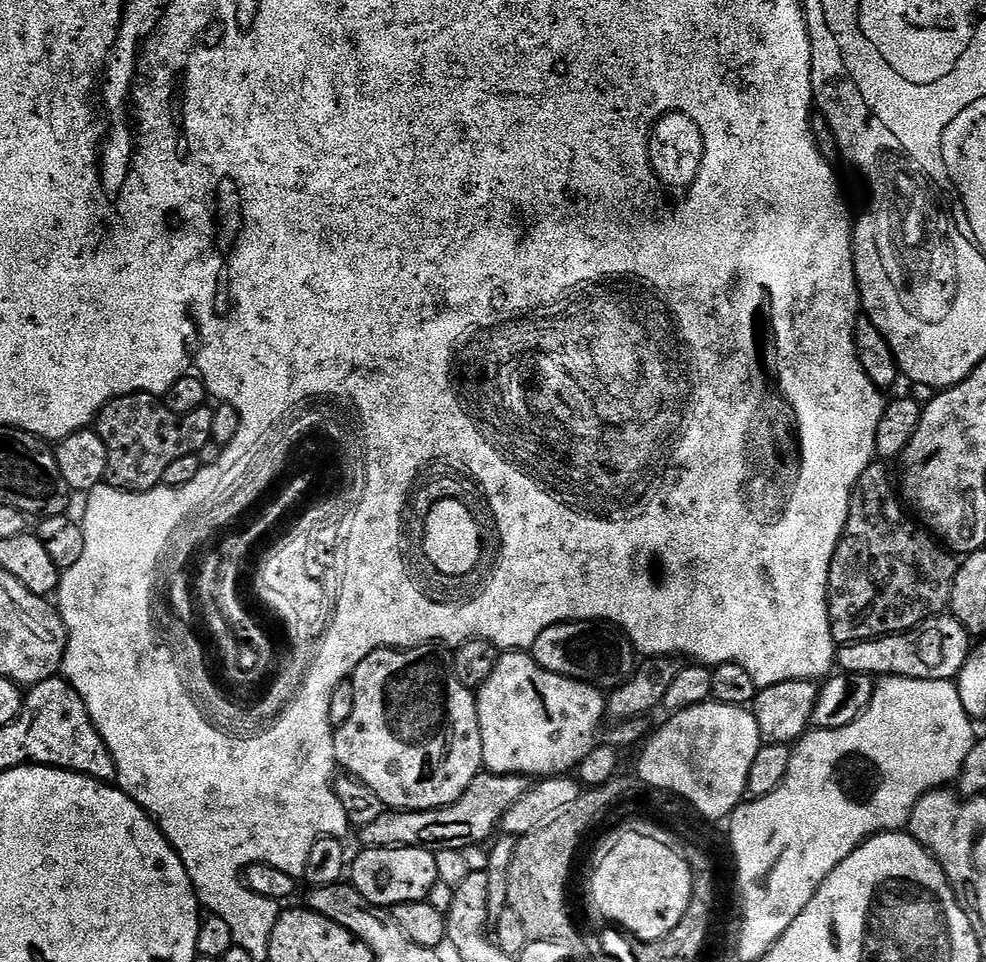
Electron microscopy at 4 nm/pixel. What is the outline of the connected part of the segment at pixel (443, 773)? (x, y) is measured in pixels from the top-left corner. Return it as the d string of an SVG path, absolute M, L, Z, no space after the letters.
M425 646L423 648L379 648L377 652L371 652L350 677L350 682L354 686L354 714L346 718L346 722L341 728L334 732L334 754L336 763L347 775L354 776L361 780L378 798L384 803L385 809L399 810L402 812L428 812L431 808L444 808L463 794L474 782L474 778L480 775L484 768L482 758L482 734L478 726L478 710L476 709L476 698L473 689L467 688L462 682L458 682L454 660L448 656L443 647Z

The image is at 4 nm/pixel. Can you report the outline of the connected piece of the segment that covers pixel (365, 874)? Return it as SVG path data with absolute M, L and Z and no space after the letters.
M364 848L350 860L350 882L371 904L391 909L393 904L426 900L430 890L439 881L436 852L426 848Z

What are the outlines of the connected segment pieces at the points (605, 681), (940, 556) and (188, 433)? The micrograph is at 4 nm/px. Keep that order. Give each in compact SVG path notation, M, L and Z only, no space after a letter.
M598 620L565 622L542 630L542 634L538 634L532 644L530 655L547 672L592 684L601 690L621 688L638 667L638 653L628 635L619 628Z
M874 462L869 468L862 470L856 487L852 489L848 521L830 566L828 575L830 630L837 645L840 646L857 644L863 640L877 640L879 636L895 636L897 632L909 632L911 628L918 627L925 620L941 615L952 603L954 578L958 567L957 557L945 548L933 533L909 515L898 495L897 485L895 488L891 478L888 477L888 468L887 463Z
M135 392L129 396L119 396L111 400L94 424L94 431L106 442L108 455L108 475L106 484L109 488L120 488L123 492L148 492L161 483L163 474L178 458L194 455L206 442L212 439L213 409L205 406L185 416L176 416L166 407L163 399L148 392Z

